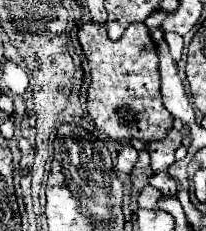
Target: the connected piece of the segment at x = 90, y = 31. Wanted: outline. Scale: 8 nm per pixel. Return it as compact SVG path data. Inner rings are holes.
M143 22L129 25L119 41L109 41L107 27L97 23L83 23L77 37L91 71L87 111L95 125L115 141L135 137L149 143L163 139L173 127L173 115L161 101L157 47L149 39Z

